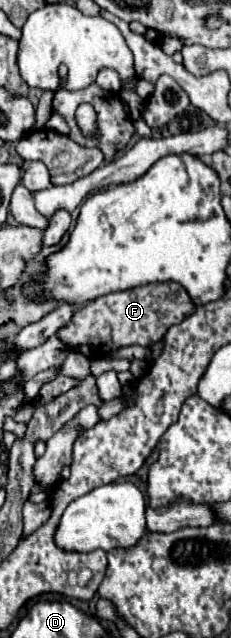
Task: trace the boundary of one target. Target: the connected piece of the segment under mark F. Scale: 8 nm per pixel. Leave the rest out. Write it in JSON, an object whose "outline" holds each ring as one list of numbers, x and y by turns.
{"outline":[[176,282,166,284,146,284,140,288,112,292,106,296,88,302,86,306,78,308,64,328,56,332,58,340,64,342,70,350,84,354,88,360,104,358,106,354,116,352,122,346,144,346,150,348,154,342,162,340,166,330,190,314,194,314,196,306,184,286]]}

